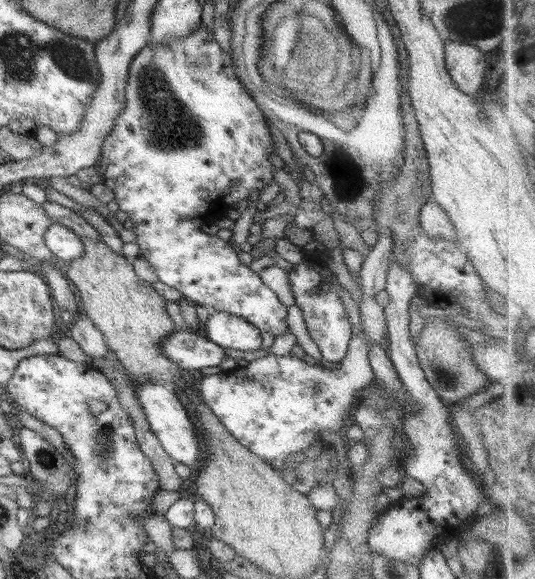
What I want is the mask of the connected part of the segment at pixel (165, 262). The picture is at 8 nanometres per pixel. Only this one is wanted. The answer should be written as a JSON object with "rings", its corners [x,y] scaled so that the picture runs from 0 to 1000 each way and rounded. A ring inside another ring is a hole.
{"rings":[[[374,41],[374,48],[353,62],[329,66],[329,69],[321,69],[314,76],[299,76],[299,79],[273,78],[271,83],[264,85],[241,112],[234,166],[234,187],[222,195],[209,230],[196,237],[189,269],[176,288],[183,297],[179,309],[209,326],[215,335],[213,345],[222,359],[239,370],[241,378],[249,380],[250,394],[245,394],[245,397],[256,404],[252,418],[260,423],[262,444],[275,449],[275,454],[290,466],[297,485],[338,504],[346,516],[364,527],[396,530],[400,537],[426,539],[426,542],[454,549],[454,553],[473,560],[486,575],[501,573],[516,582],[529,580],[533,573],[544,573],[535,556],[536,537],[542,534],[520,518],[518,508],[492,491],[484,473],[450,456],[441,432],[424,416],[415,415],[406,406],[394,408],[374,396],[383,385],[398,385],[406,378],[437,371],[437,361],[443,356],[439,351],[445,345],[479,342],[484,332],[512,311],[510,288],[501,275],[503,266],[512,263],[510,247],[501,214],[495,209],[497,200],[479,180],[477,171],[454,152],[449,138],[443,138],[443,131],[436,124],[432,100],[424,97],[421,86],[400,67],[400,60]]]}

